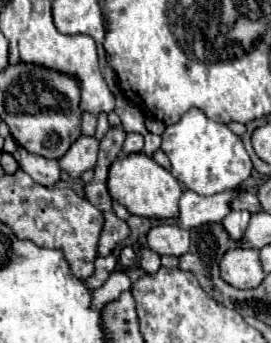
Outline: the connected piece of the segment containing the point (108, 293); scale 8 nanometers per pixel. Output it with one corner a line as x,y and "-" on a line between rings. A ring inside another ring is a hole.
112,272
110,278
104,282
104,286
100,286
94,292
94,306
106,306
110,300
116,300
124,290
130,290
130,278
124,272

